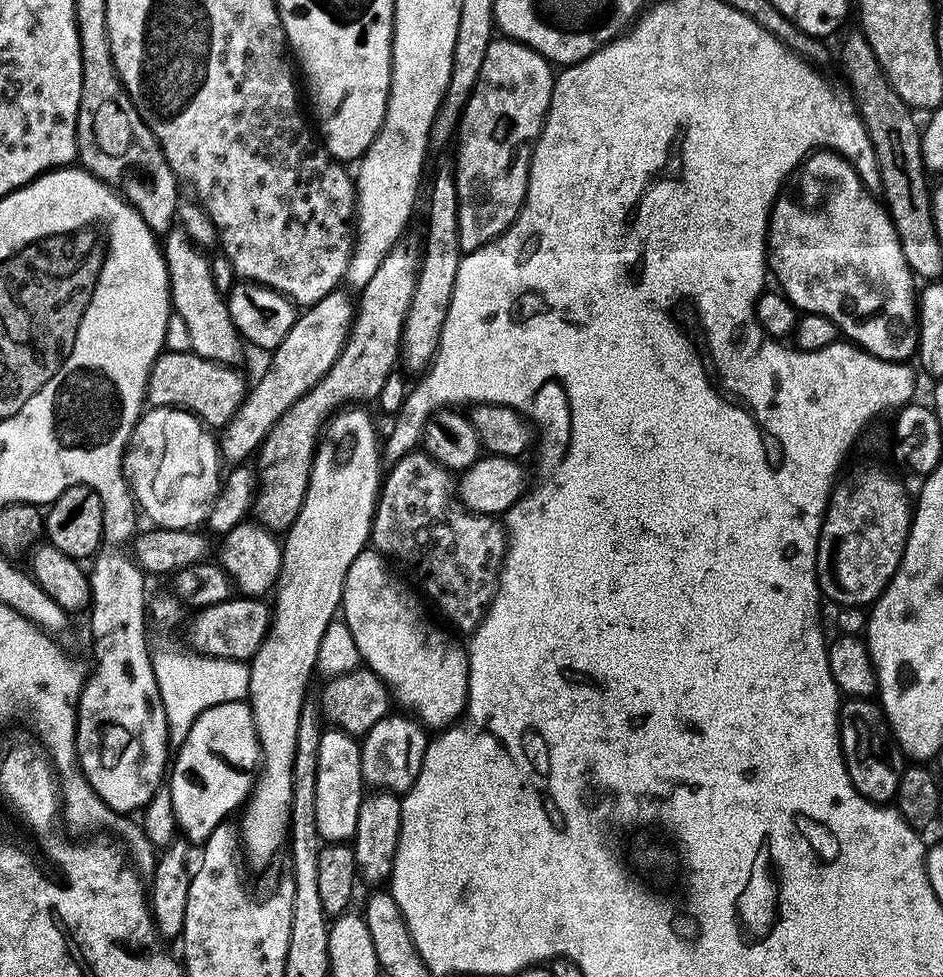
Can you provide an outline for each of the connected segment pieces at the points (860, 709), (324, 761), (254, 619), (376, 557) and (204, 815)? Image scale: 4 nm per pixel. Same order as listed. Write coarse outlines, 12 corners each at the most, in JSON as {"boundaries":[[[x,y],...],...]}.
{"boundaries":[[[879,703],[840,705],[840,749],[858,794],[895,801],[906,757]],[[321,731],[318,834],[348,842],[366,795],[361,741]],[[243,594],[195,613],[201,656],[251,661],[273,609]],[[365,548],[341,613],[365,665],[425,727],[468,702],[468,654]],[[252,706],[200,712],[166,789],[175,827],[203,845],[252,795]]]}

